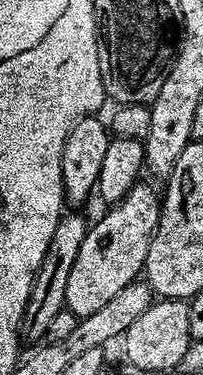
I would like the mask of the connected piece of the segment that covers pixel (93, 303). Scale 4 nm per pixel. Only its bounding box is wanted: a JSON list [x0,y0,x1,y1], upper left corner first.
[64,186,160,319]

